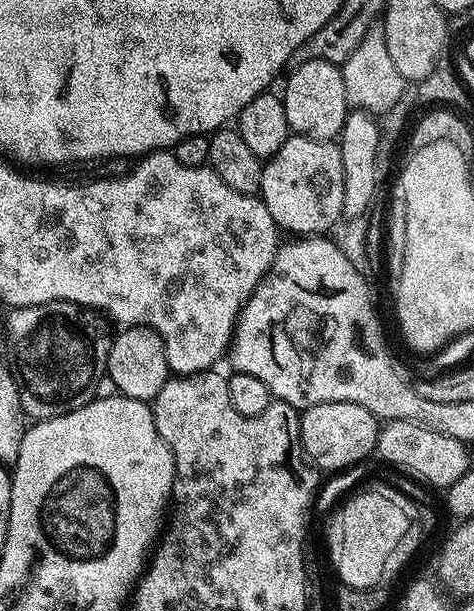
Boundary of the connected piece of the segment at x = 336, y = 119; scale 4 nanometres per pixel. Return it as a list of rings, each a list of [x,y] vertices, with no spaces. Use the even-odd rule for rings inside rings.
[[[308,59],[305,63],[296,64],[288,75],[283,98],[290,132],[312,139],[336,140],[343,129],[345,116],[351,110],[350,101],[345,95],[341,67],[325,59]]]

